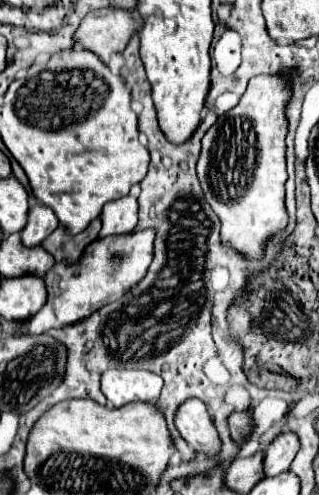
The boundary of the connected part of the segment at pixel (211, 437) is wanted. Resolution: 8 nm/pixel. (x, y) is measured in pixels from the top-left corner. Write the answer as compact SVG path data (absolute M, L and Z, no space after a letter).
M192 399L180 405L176 413L176 427L196 453L204 453L206 457L218 457L220 435L206 411L206 405L200 399Z

